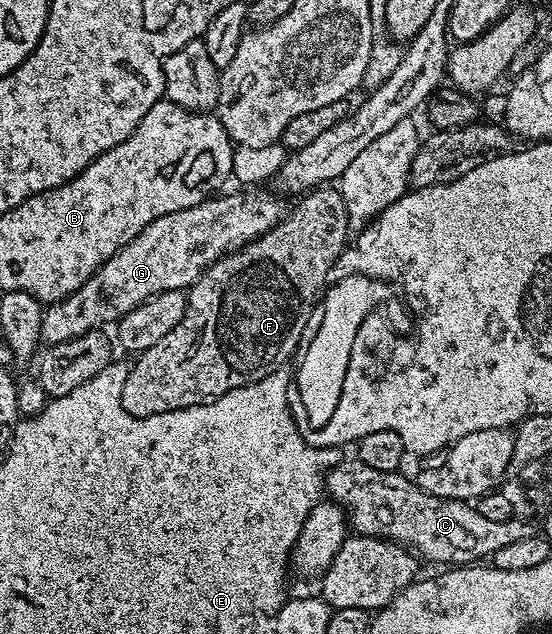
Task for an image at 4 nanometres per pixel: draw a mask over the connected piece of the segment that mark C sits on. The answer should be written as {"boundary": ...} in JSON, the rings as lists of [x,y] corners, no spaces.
{"boundary":[[[350,458],[329,472],[323,481],[325,492],[334,497],[342,496],[351,508],[353,528],[356,533],[369,536],[389,537],[391,540],[403,542],[406,546],[422,556],[439,564],[453,564],[452,566],[467,566],[485,556],[490,557],[508,543],[519,538],[529,538],[535,535],[533,529],[528,529],[520,522],[517,516],[505,521],[489,520],[480,516],[470,501],[461,498],[443,497],[429,491],[426,485],[417,484],[416,480],[407,474],[402,474],[402,469],[374,470],[365,468],[364,464]]]}

